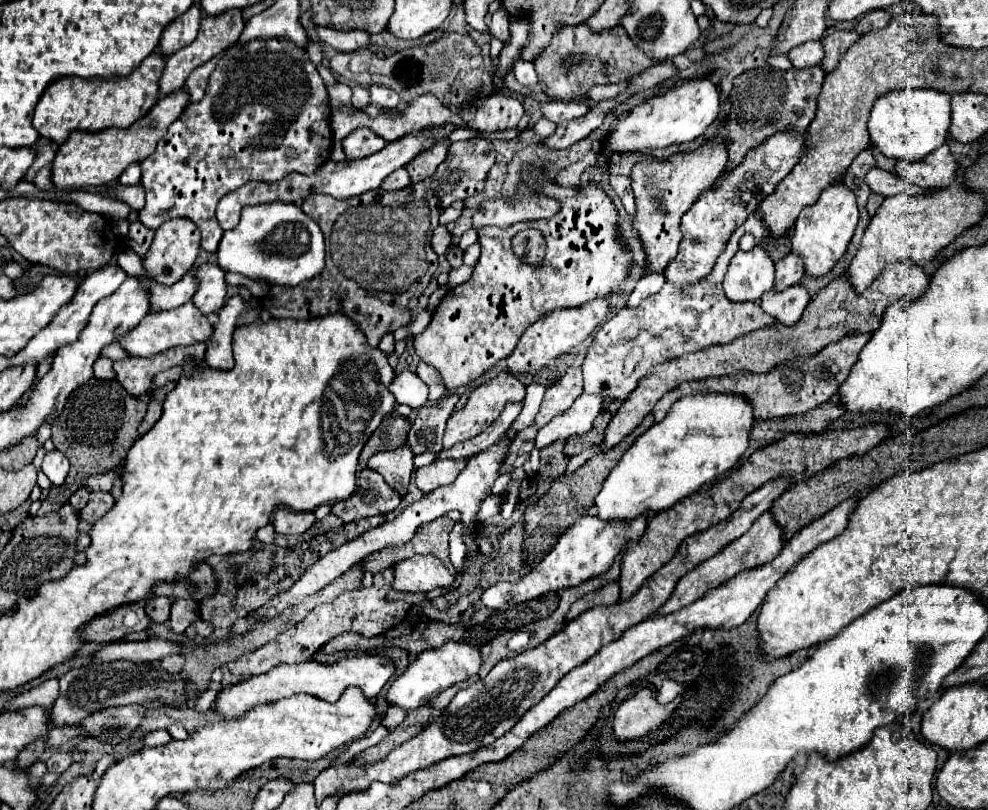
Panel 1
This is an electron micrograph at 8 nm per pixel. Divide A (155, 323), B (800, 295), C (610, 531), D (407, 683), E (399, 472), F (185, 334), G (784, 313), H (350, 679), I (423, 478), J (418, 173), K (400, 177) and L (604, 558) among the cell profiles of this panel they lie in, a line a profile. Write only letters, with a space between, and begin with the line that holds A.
A F
B G
C L
D
E
H
I
J
K

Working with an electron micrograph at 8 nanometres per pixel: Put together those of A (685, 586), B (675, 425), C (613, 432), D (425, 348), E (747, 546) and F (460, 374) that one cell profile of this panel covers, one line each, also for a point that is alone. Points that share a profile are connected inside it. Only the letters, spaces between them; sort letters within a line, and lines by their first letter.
A E
B
C
D F

